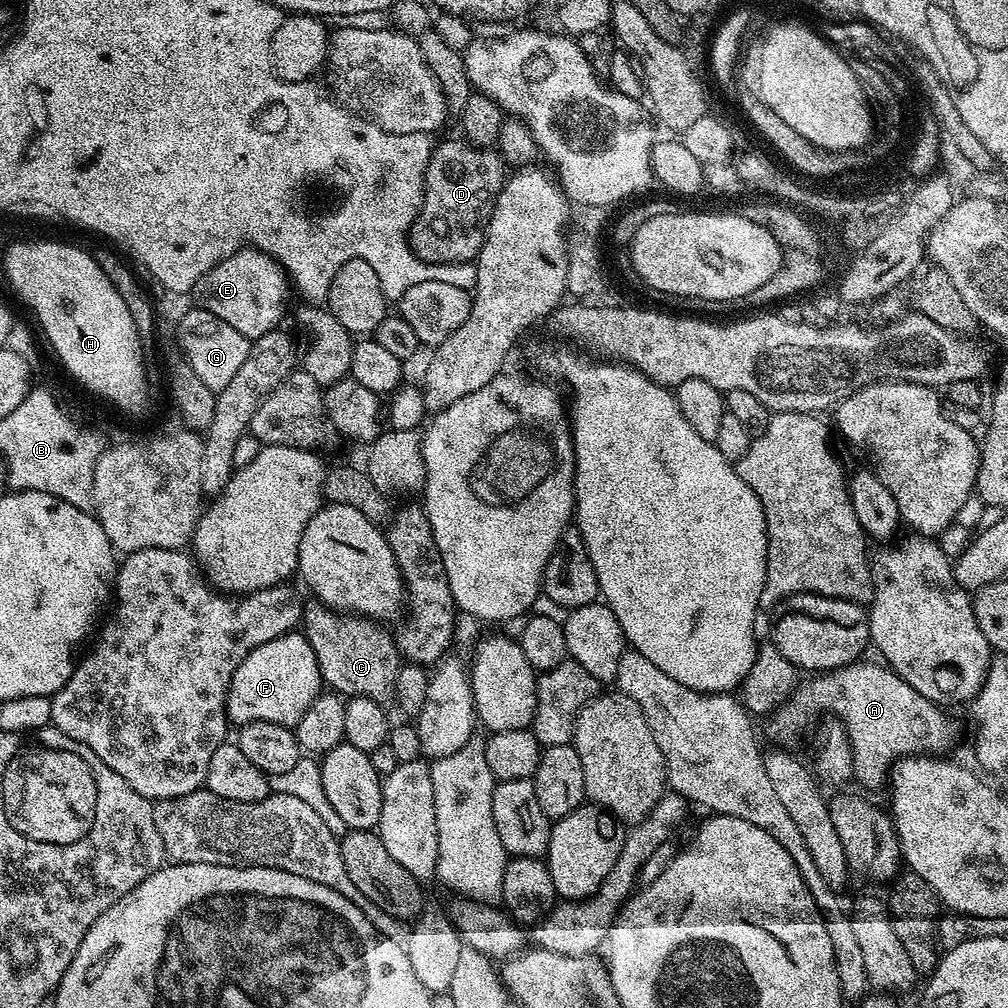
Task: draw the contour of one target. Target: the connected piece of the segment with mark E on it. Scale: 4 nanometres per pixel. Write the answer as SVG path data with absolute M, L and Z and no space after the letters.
M254 254L227 256L222 262L210 269L198 285L200 292L199 307L210 314L222 318L238 334L254 341L262 334L275 332L281 327L280 319L284 316L284 303L288 300L290 280L278 262L271 258L258 258Z

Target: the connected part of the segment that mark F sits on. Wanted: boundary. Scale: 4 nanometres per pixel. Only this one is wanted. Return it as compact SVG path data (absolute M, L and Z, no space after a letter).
M293 630L250 650L250 654L246 654L244 661L238 666L238 670L234 670L234 678L228 687L228 719L236 726L249 724L255 720L295 726L321 692L318 658L314 658L314 650L303 634Z

